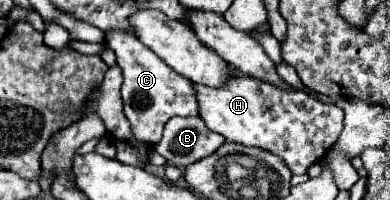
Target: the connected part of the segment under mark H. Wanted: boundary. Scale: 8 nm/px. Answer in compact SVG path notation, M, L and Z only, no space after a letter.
M230 78L220 88L208 88L204 84L196 84L196 98L200 100L200 116L210 130L222 134L228 142L258 146L274 152L286 162L292 174L306 174L310 164L322 160L342 132L342 110L336 104L324 104L308 96L306 92L280 90L272 84L252 78Z

